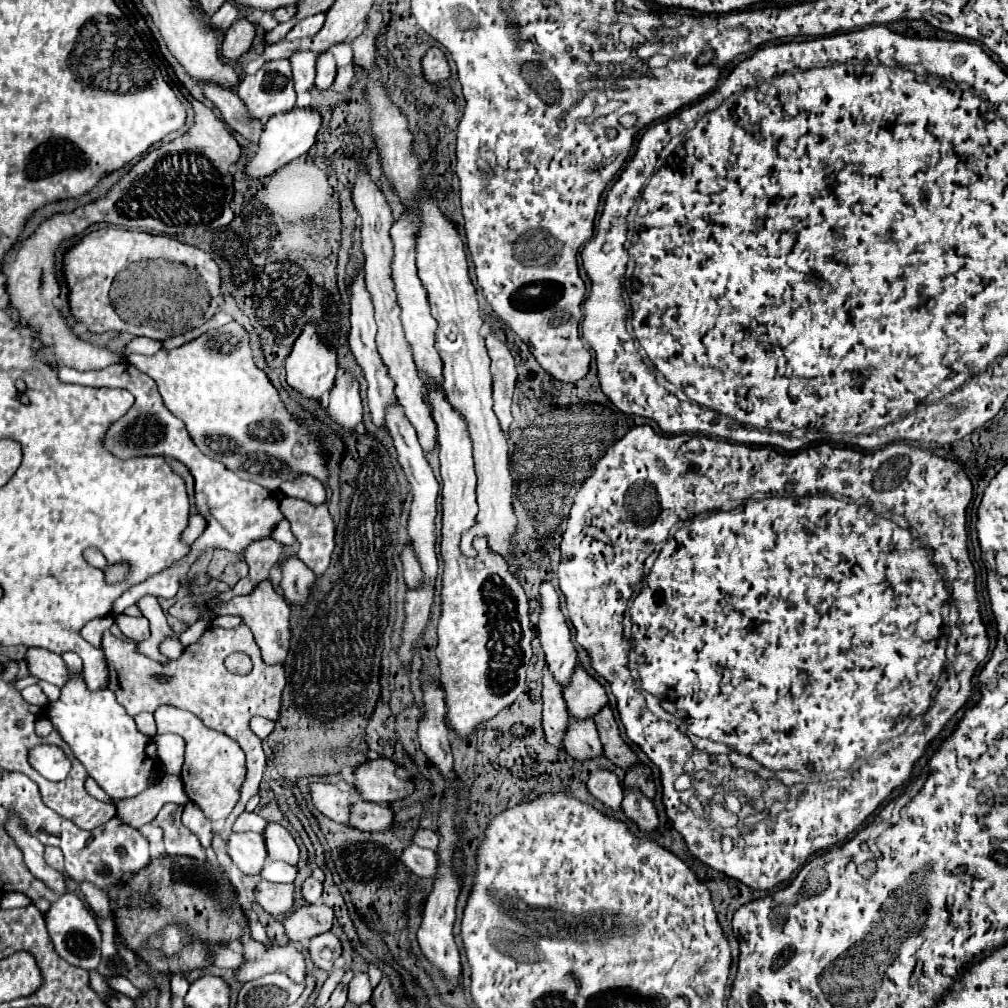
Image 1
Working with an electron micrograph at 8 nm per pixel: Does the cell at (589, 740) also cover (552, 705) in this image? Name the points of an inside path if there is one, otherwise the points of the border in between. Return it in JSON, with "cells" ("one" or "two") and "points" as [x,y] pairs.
{"cells":"two","points":[[564,752],[564,736],[565,733],[568,731],[568,726],[571,717]]}

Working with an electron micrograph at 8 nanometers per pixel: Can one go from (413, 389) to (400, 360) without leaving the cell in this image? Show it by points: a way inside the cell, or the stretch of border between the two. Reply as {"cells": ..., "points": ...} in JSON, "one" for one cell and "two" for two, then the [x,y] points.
{"cells":"one","points":[[411,373]]}

